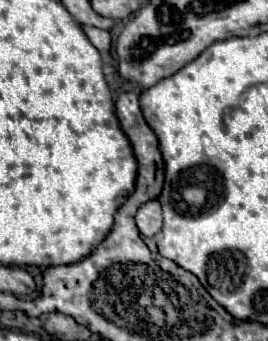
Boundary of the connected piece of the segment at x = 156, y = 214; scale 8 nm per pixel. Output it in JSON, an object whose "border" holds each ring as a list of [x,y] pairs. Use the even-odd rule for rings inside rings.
{"border":[[[153,199],[149,203],[143,203],[135,213],[135,223],[137,223],[137,229],[141,235],[147,235],[147,237],[155,235],[163,223],[159,201]]]}

